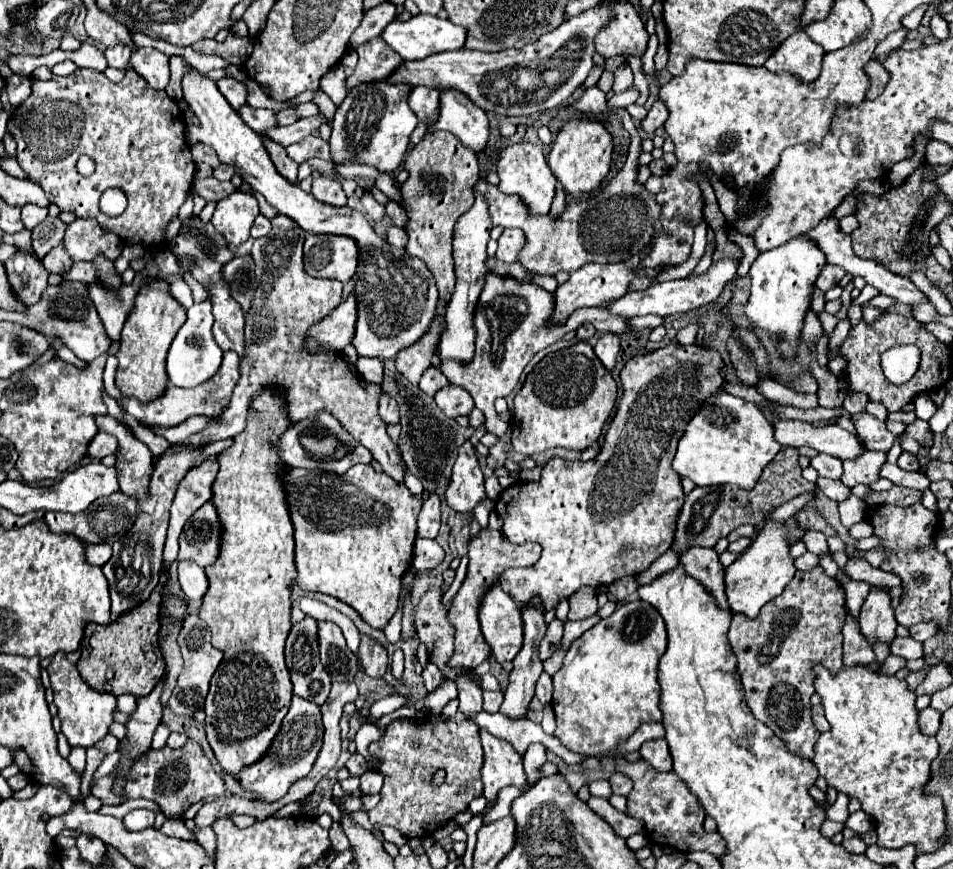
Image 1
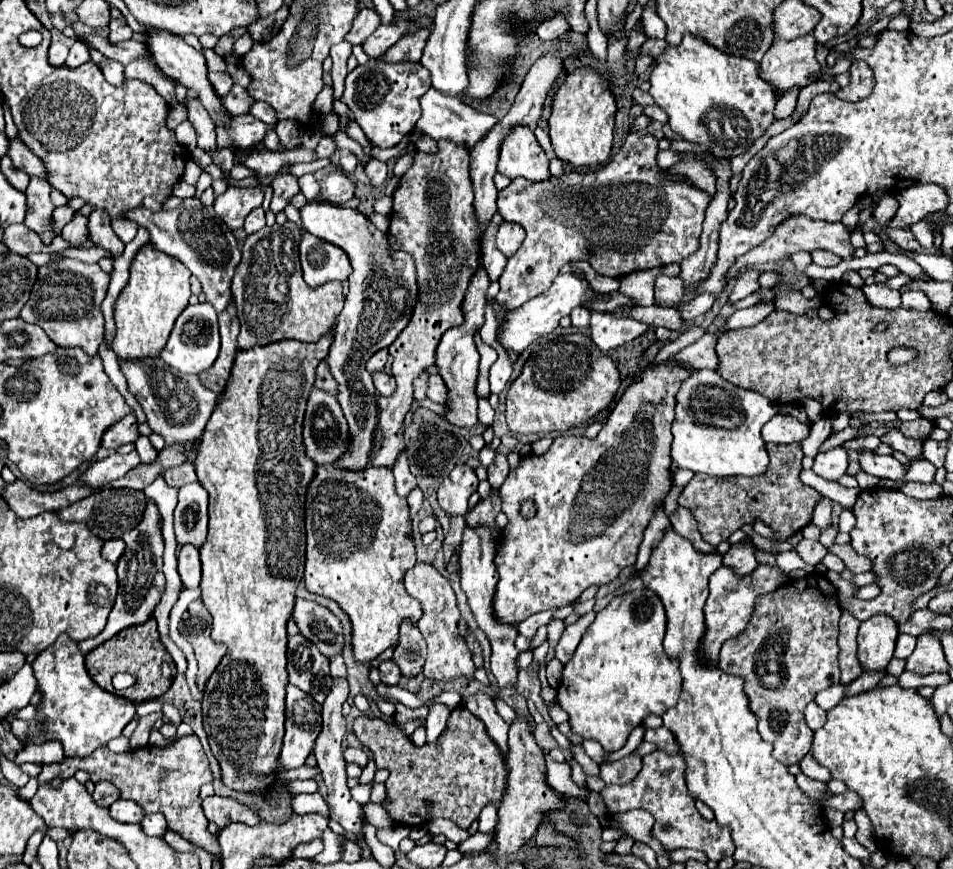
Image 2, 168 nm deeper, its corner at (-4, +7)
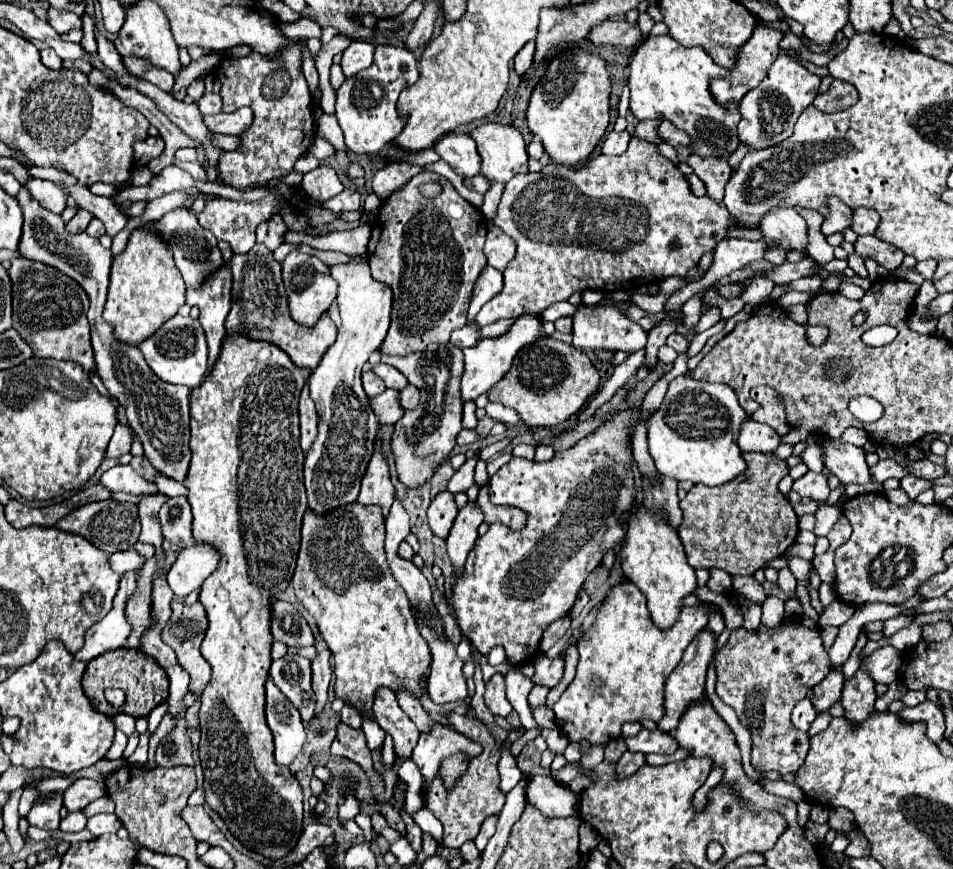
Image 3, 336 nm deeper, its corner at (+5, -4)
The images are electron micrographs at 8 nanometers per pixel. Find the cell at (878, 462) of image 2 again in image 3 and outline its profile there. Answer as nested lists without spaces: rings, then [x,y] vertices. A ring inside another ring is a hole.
[[[823,438],[825,468],[833,472],[843,484],[869,484],[873,482],[871,468],[865,462],[863,448],[843,442],[841,438]]]

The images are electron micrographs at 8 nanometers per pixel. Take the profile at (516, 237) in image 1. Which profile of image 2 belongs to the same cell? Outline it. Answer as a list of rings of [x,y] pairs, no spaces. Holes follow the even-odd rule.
[[[504,221],[496,233],[496,245],[498,249],[506,255],[506,257],[512,257],[518,247],[522,245],[524,241],[524,229],[522,225],[516,225],[516,223],[508,223]]]

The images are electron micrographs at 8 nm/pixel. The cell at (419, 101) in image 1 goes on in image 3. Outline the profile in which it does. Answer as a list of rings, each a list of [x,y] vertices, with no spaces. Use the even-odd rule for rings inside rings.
[[[449,132],[443,134],[435,144],[433,150],[439,154],[441,160],[445,160],[459,176],[477,176],[481,174],[481,158],[477,154],[477,146],[469,134],[461,132]]]

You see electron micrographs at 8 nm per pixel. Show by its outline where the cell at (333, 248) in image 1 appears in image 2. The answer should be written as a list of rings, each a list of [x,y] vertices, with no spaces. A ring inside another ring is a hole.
[[[308,231],[300,241],[300,265],[304,281],[310,287],[320,287],[328,281],[344,281],[350,275],[350,261],[338,247],[322,239],[314,239]]]

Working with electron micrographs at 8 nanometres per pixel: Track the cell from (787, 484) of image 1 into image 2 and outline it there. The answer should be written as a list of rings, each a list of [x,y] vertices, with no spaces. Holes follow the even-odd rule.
[[[766,443],[766,451],[770,457],[770,465],[764,475],[724,479],[710,475],[694,475],[678,497],[678,503],[682,503],[682,507],[690,507],[692,515],[698,521],[702,539],[712,547],[718,547],[718,543],[728,541],[734,531],[742,529],[744,525],[752,525],[756,519],[762,519],[768,527],[774,529],[776,541],[786,541],[812,521],[812,511],[820,495],[798,479],[802,471],[800,461],[804,457],[800,443]]]

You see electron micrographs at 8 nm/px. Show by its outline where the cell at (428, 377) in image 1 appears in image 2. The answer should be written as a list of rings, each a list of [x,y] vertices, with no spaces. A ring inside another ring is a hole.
[[[420,373],[420,377],[416,377],[416,381],[414,381],[414,399],[416,401],[426,399],[426,377],[428,377],[428,373]]]

